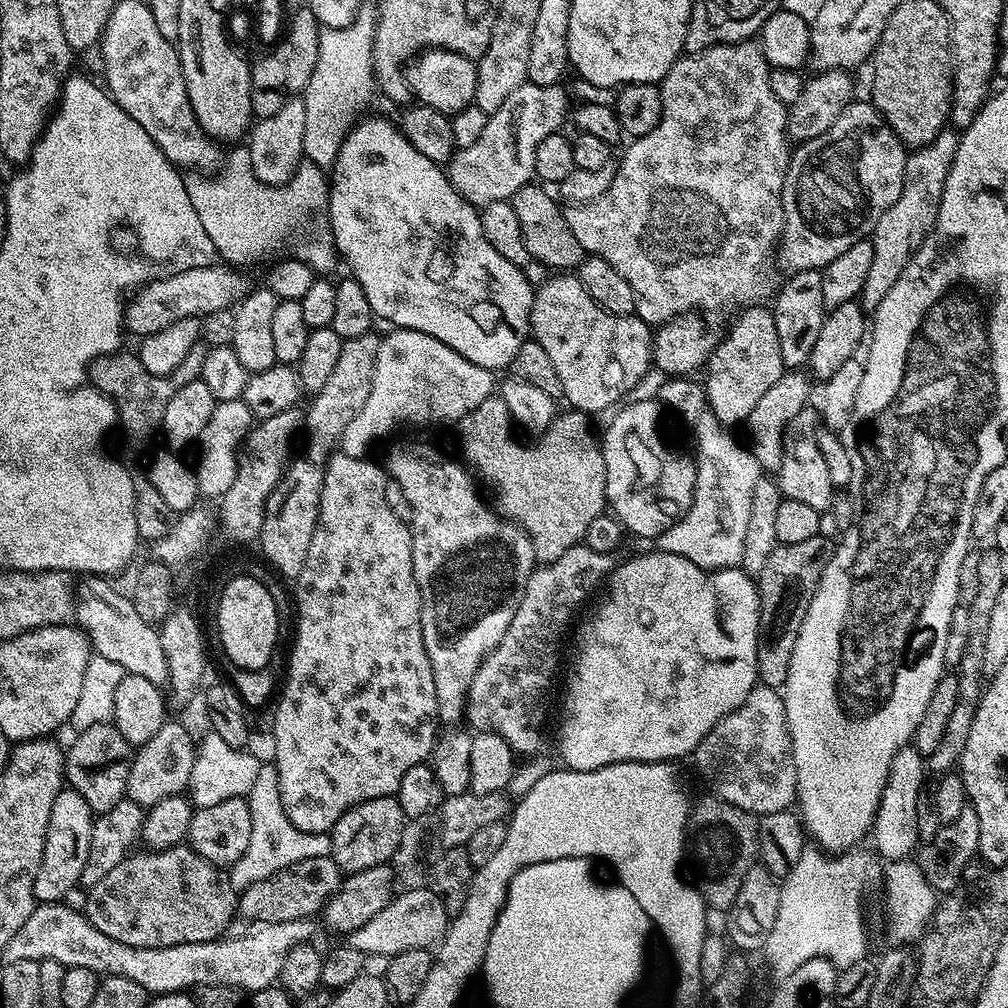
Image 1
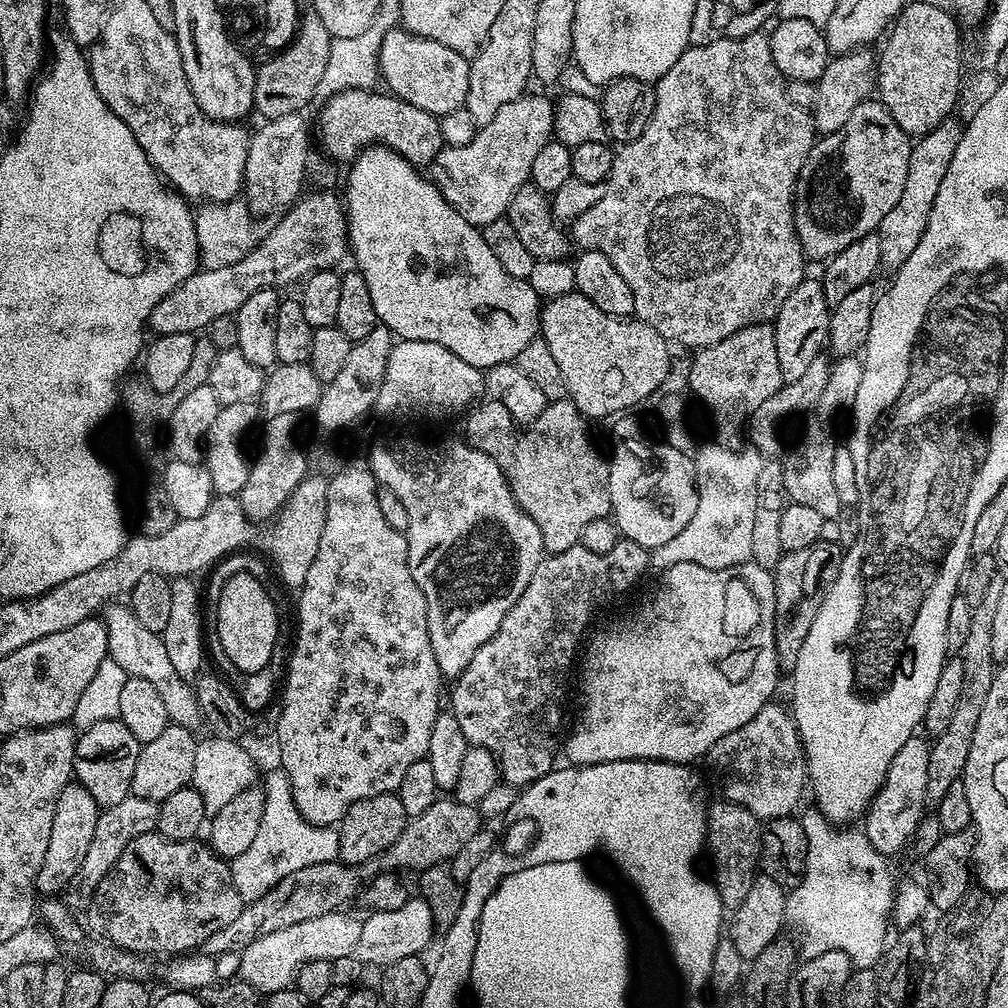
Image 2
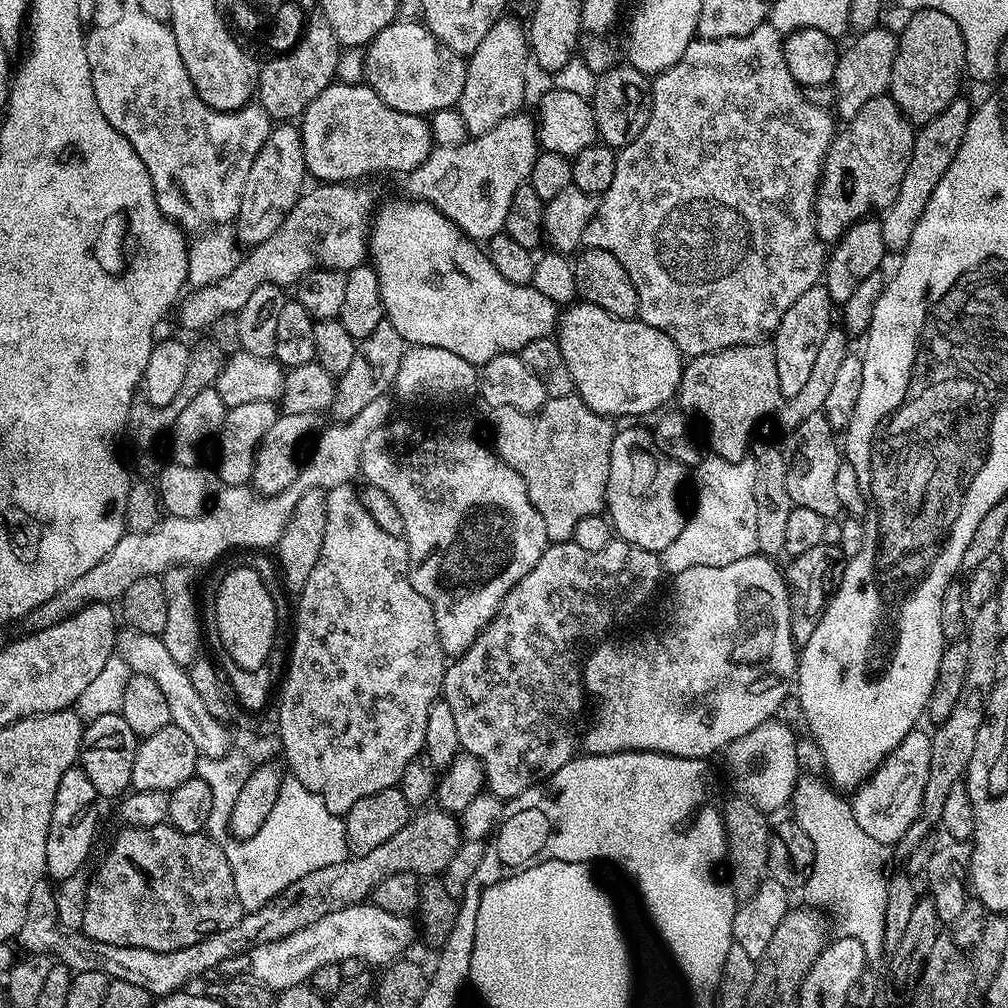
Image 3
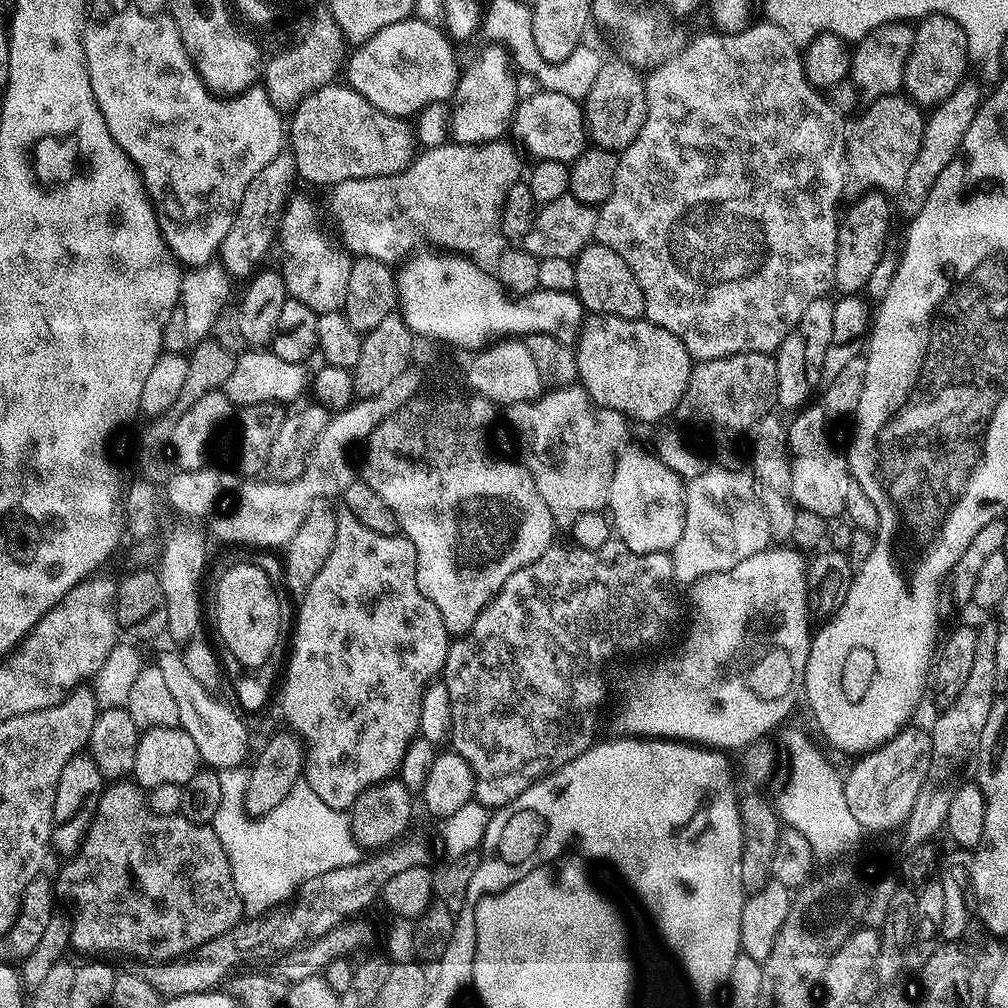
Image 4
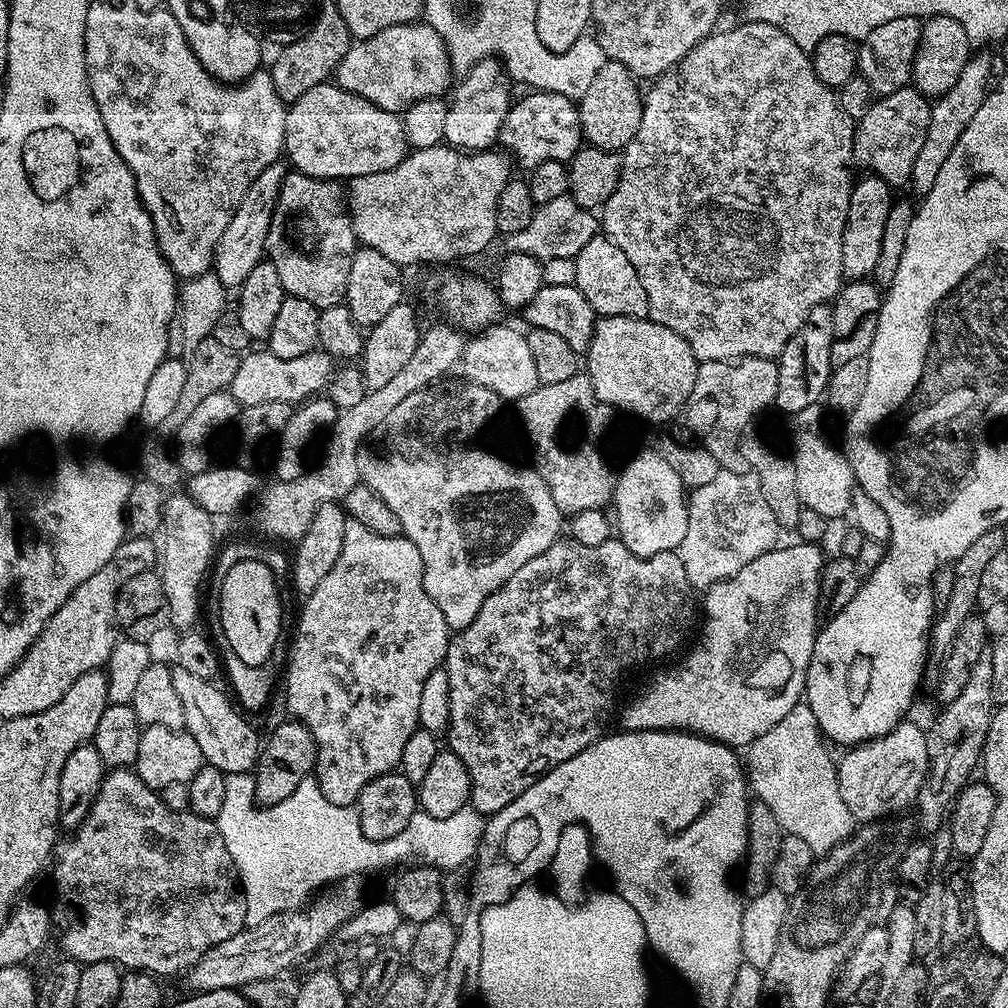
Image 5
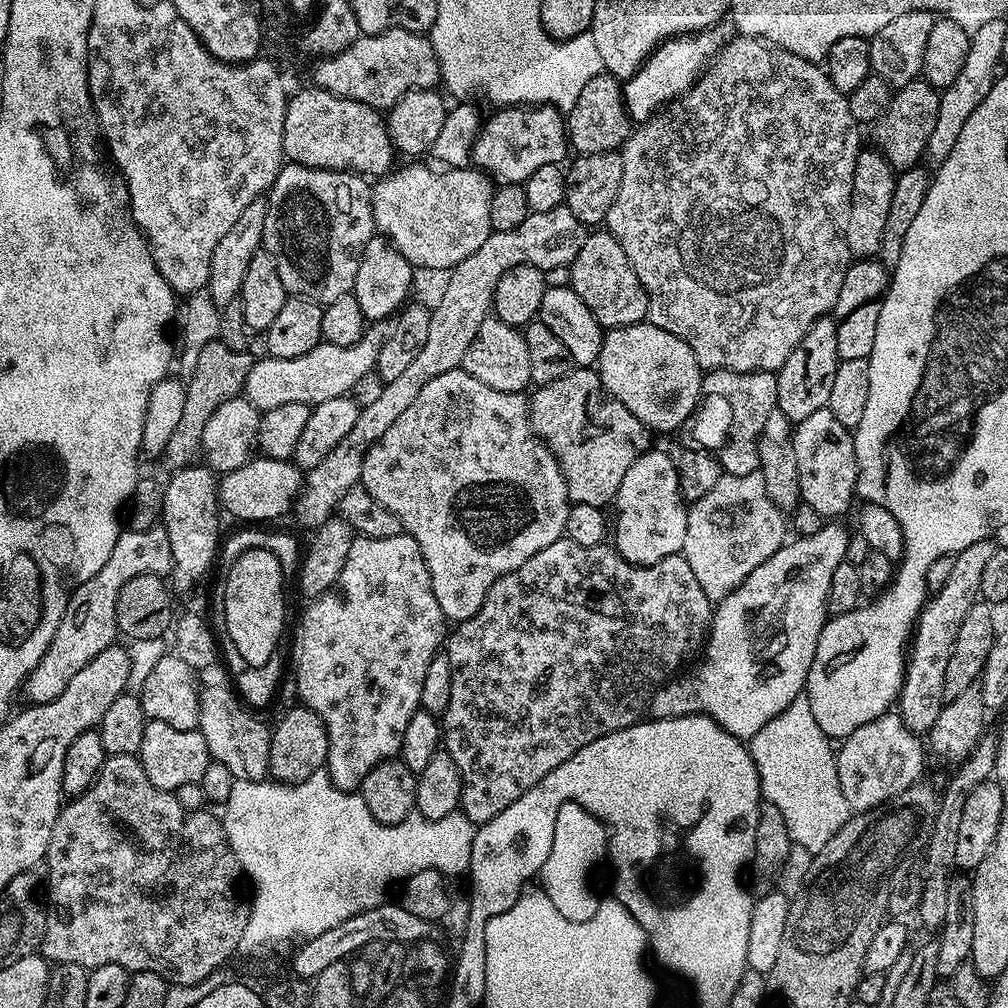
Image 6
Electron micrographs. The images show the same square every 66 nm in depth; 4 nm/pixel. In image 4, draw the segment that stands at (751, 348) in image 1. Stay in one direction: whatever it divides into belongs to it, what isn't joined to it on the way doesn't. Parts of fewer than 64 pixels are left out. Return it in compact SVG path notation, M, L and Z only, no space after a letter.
M743 352L726 358L701 360L692 365L690 382L686 382L686 394L682 394L675 415L692 424L705 424L722 443L728 444L735 436L743 437L748 428L758 422L758 418L773 411L777 386L775 355L766 352Z

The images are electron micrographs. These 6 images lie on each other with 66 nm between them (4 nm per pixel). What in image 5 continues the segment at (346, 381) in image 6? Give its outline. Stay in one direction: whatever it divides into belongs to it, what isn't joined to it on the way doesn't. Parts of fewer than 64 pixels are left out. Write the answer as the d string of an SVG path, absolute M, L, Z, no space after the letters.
M252 350L240 356L240 365L234 374L230 391L232 397L244 408L258 406L258 402L286 402L295 405L325 391L334 372L332 367L332 357L319 350L302 358L278 358L267 350Z

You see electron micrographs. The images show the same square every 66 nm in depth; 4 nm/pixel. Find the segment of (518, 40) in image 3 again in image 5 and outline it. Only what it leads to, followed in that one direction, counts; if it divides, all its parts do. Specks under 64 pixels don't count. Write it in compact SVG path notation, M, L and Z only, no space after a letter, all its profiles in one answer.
M485 58L477 60L470 71L463 73L459 80L450 92L452 100L450 99L450 107L446 114L444 140L451 147L465 152L491 149L497 143L502 122L514 103L513 97L508 97L509 77L502 71L499 59Z

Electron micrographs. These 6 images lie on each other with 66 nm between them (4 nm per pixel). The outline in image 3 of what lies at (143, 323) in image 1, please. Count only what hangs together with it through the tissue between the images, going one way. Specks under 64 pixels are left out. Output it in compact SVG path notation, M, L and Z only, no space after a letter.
M323 182L315 185L317 188L309 187L297 200L297 204L290 210L288 217L278 226L274 234L270 238L266 238L261 244L253 245L247 249L246 255L240 259L238 266L234 266L234 270L230 270L230 274L226 274L226 278L222 278L217 284L207 284L204 288L198 288L189 291L187 295L179 301L178 312L180 308L180 324L184 328L189 328L190 331L196 332L199 328L204 330L211 329L214 322L218 322L218 318L223 316L235 316L237 312L242 310L242 306L246 306L246 301L250 298L250 294L254 294L254 290L258 290L258 286L266 286L267 284L279 284L281 286L295 286L299 284L303 276L307 276L309 272L313 271L317 266L324 270L335 270L338 272L348 273L351 268L358 267L359 264L365 263L369 259L370 249L368 247L368 238L370 235L370 221L374 215L374 205L372 206L372 196L366 189L360 188L364 186L357 186L352 182L345 182L343 184L325 184Z

